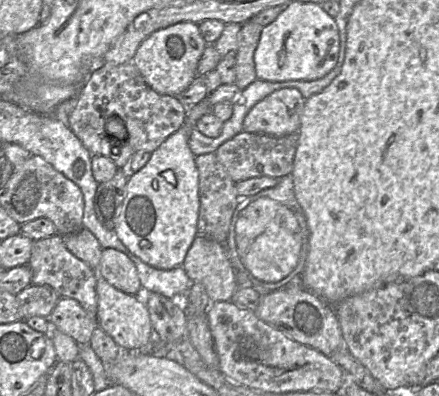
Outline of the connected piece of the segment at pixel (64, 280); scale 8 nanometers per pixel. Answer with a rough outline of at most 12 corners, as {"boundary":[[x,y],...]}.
{"boundary":[[62,235],[33,241],[31,285],[96,317],[97,272]]}

